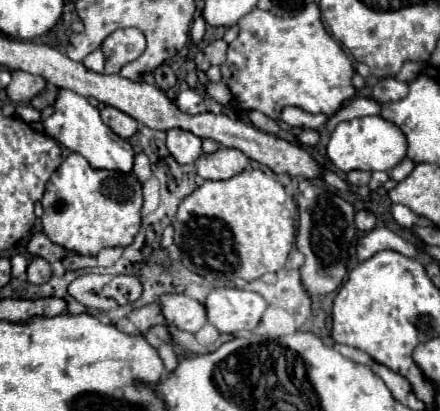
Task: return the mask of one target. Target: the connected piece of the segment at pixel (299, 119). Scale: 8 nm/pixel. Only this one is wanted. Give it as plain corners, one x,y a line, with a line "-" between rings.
290,106
290,108
284,108
282,110
282,122
286,122
288,126
296,128
296,130
302,130
302,128
320,128
328,118
324,114
310,114
302,108
296,108
296,106

